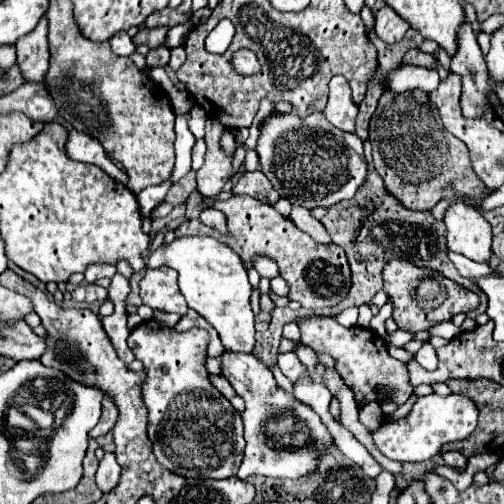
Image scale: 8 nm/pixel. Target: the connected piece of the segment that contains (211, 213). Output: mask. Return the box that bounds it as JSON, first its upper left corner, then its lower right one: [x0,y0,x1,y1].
[199,207,225,231]

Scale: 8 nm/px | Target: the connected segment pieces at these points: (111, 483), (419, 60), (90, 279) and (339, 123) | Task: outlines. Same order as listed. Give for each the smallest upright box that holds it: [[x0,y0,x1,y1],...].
[[95,453,121,493],[403,49,435,67],[85,267,117,283],[325,75,357,131]]

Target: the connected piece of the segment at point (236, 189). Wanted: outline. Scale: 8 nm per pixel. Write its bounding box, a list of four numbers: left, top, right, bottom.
[233,171,279,205]

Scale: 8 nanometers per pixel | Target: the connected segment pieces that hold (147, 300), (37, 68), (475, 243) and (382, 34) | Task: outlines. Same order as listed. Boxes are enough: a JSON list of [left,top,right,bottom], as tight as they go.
[[139,267,188,316],[17,15,49,81],[443,185,491,263],[375,5,411,43]]

